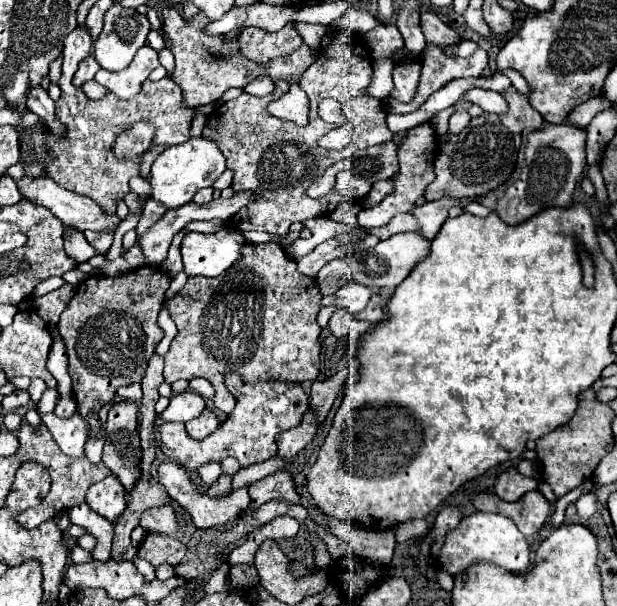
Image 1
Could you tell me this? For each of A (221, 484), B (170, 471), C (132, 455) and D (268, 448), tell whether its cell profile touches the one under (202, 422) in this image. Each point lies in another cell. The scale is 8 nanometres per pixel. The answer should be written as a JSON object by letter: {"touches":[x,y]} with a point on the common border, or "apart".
{"A":"apart","B":"apart","C":"apart","D":{"touches":[200,438]}}

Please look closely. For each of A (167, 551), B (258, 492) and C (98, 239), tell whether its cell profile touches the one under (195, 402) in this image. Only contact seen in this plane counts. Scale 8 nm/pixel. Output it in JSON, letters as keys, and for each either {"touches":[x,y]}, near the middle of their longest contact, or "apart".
{"A":"apart","B":"apart","C":"apart"}

